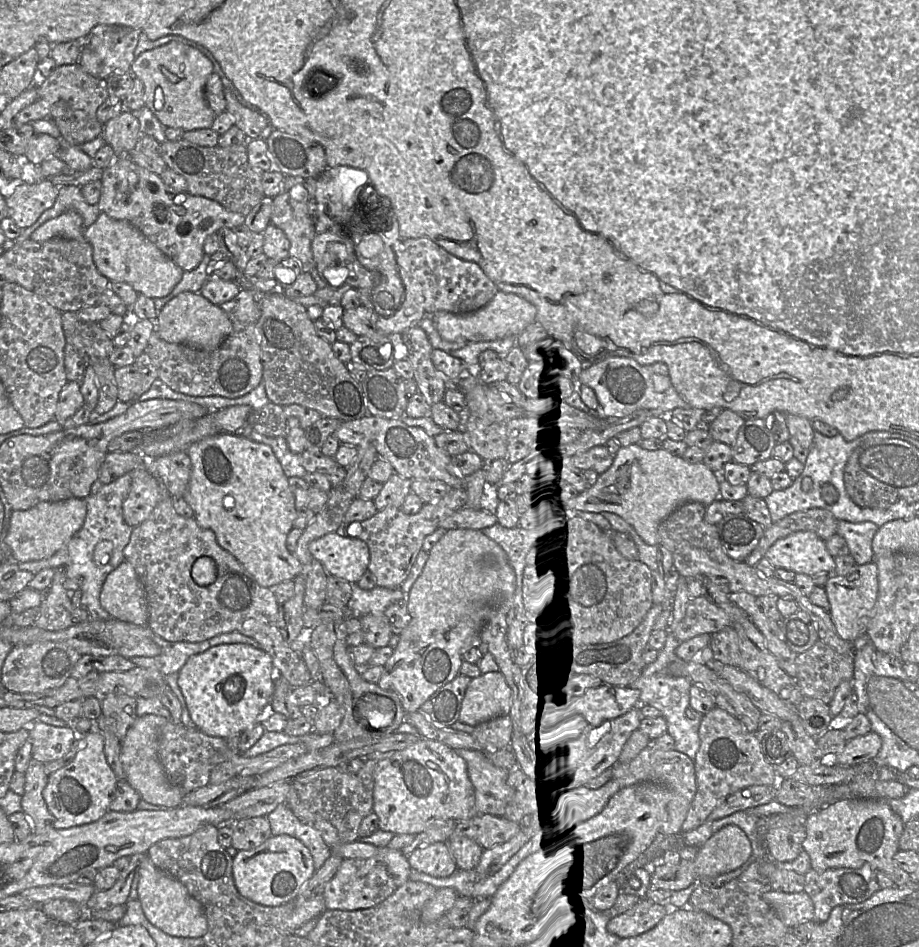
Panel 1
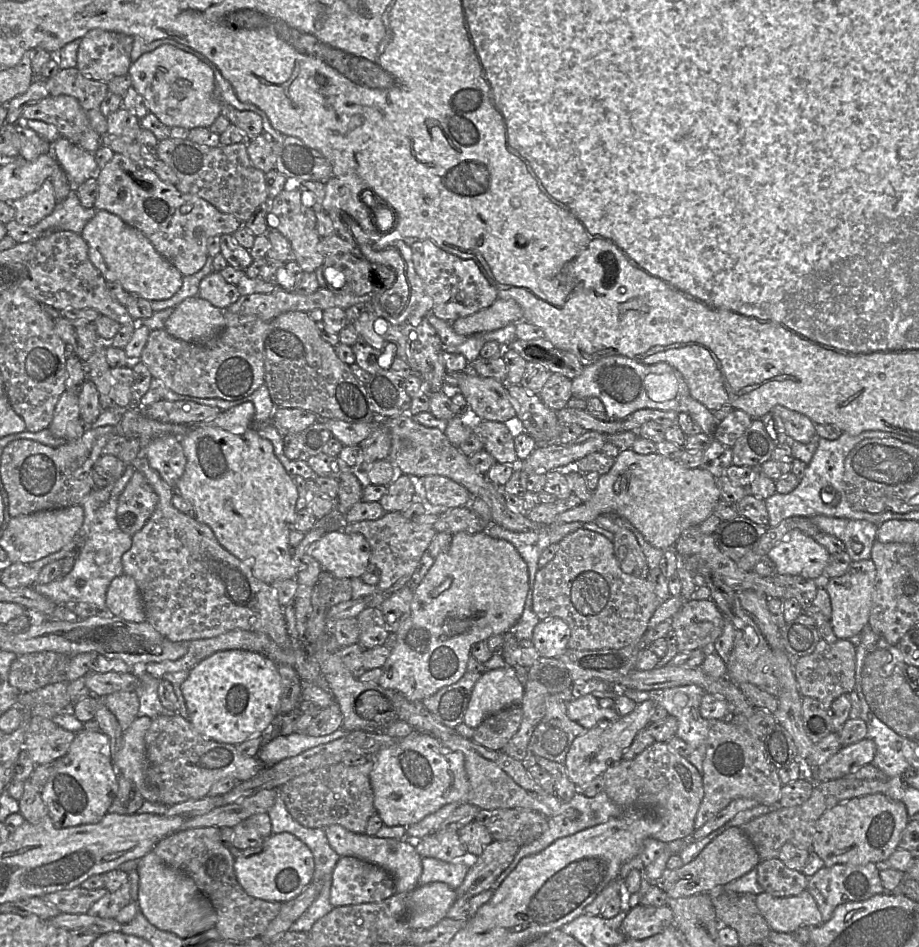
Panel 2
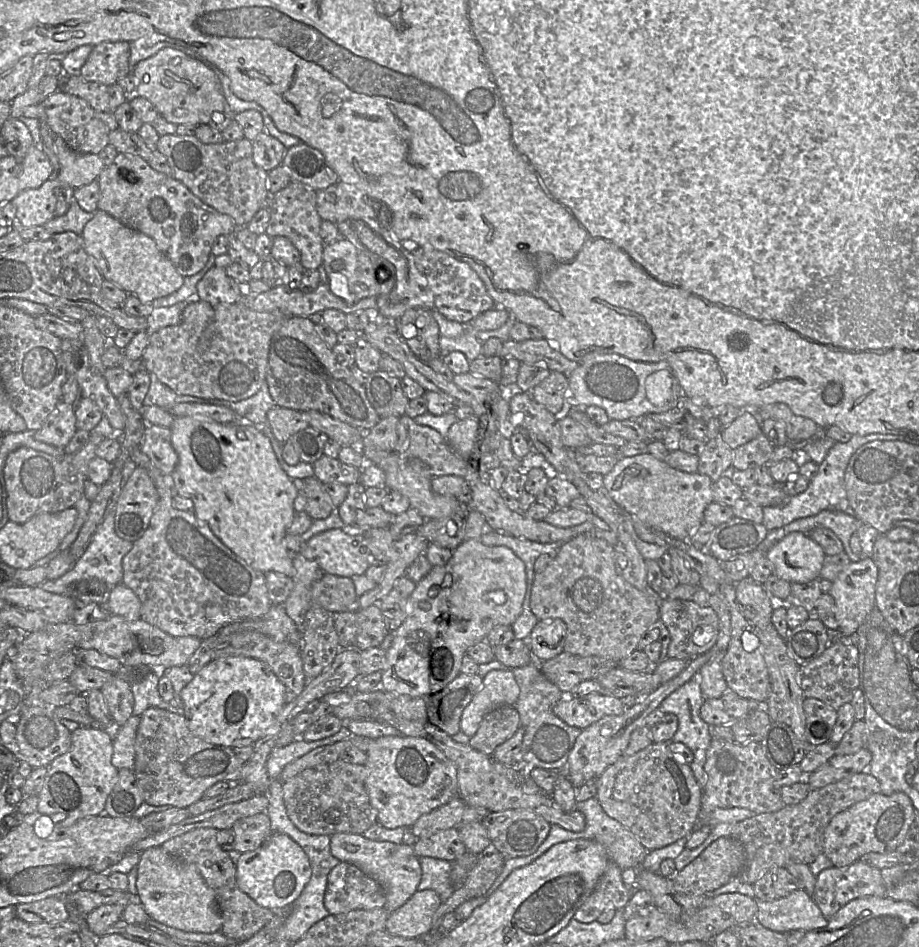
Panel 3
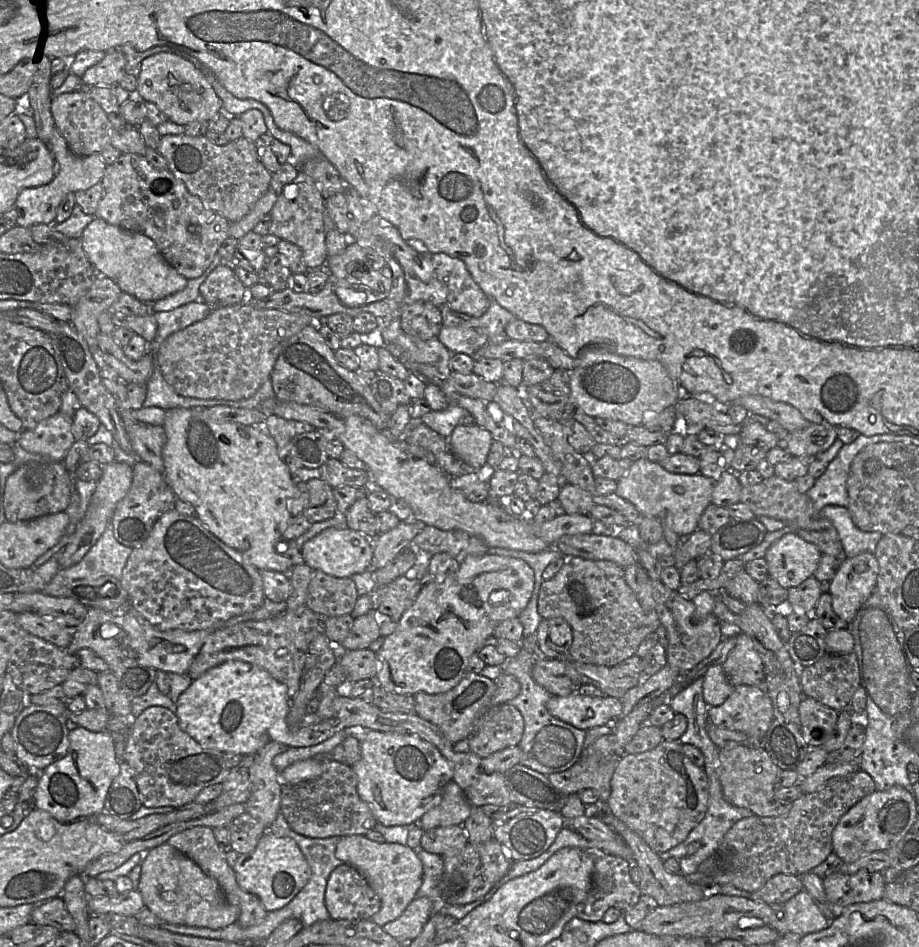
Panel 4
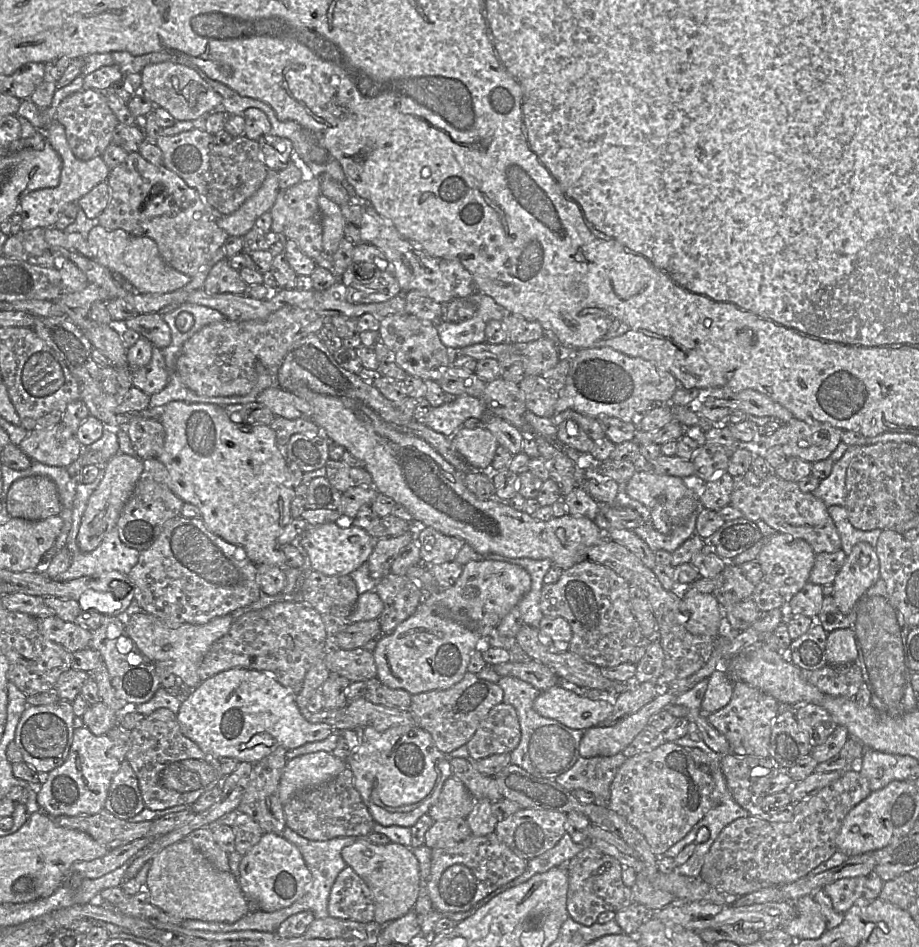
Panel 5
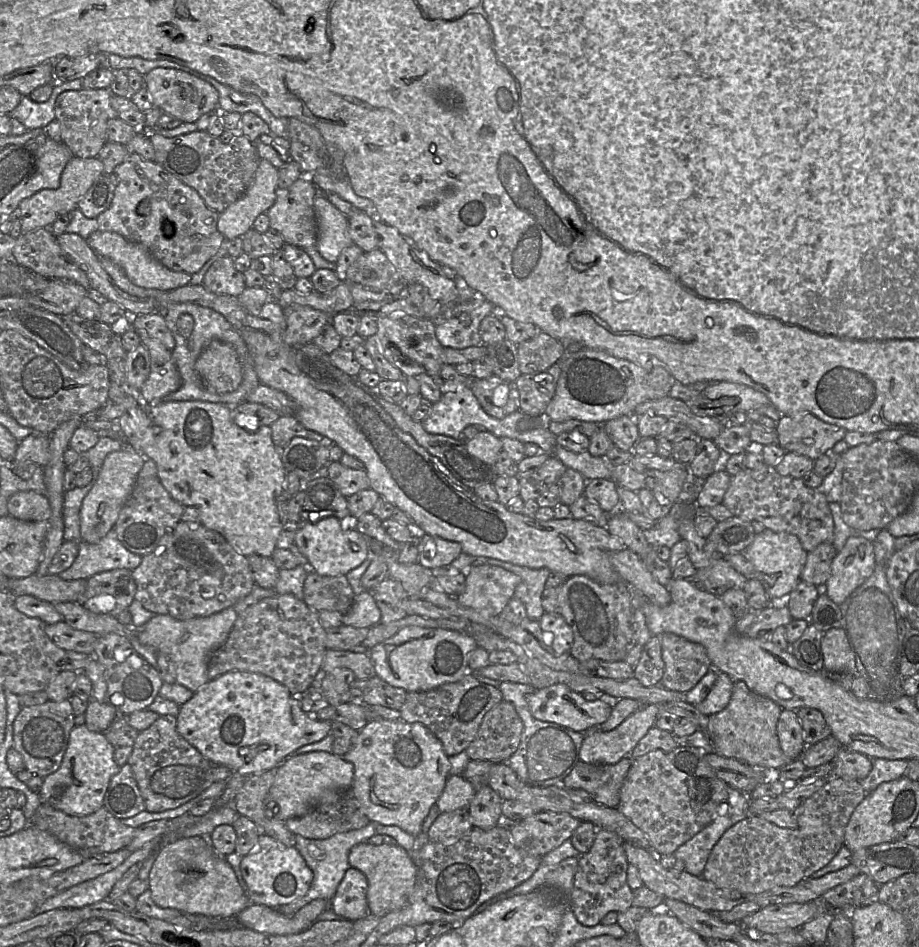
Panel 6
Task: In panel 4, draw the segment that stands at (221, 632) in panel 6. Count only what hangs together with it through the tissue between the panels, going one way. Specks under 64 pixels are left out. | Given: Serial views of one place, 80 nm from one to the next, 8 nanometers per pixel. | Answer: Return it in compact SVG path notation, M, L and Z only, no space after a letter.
M134 609L119 615L117 623L120 625L122 633L116 639L126 640L126 645L135 652L139 664L155 668L157 671L162 670L177 674L188 674L191 663L200 652L207 637L213 632L213 629L160 631Z

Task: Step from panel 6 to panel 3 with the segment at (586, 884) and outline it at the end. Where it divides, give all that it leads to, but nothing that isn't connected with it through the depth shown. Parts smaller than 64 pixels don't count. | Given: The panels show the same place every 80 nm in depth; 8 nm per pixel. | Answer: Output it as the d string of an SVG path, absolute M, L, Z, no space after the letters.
M610 860L595 890L573 918L590 923L596 921L606 909L624 909L635 889L623 882L622 872L623 870Z

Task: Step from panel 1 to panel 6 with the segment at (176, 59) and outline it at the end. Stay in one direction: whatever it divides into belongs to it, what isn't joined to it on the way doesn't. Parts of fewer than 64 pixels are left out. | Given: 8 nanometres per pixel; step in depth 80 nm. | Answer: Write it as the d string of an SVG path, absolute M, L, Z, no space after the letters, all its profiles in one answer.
M154 68L144 75L144 86L152 95L154 107L184 123L195 123L203 114L218 107L217 90L210 83L181 69Z

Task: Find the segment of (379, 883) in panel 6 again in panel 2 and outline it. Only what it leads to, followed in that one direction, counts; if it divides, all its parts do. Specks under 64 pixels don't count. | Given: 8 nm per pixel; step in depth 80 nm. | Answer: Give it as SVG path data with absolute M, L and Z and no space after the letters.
M339 825L328 826L324 831L330 847L340 857L355 857L386 870L394 880L396 893L408 894L417 887L422 857L416 852L415 847L407 841L407 836L401 840L383 839L353 833Z

